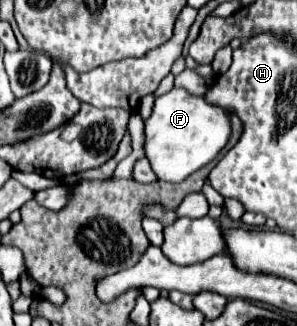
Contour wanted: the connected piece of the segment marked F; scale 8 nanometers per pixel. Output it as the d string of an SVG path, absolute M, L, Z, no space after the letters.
M171 89L157 97L151 117L145 119L143 149L157 179L179 183L215 159L225 147L229 135L231 125L225 109L207 103L203 97L195 97L185 89Z

